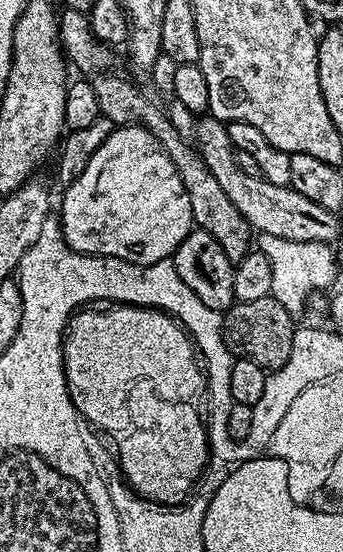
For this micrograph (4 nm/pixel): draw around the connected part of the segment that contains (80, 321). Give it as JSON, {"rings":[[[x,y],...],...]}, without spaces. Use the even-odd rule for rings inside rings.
{"rings":[[[119,303],[114,307],[83,307],[72,316],[67,322],[67,328],[63,335],[63,370],[67,373],[67,390],[71,392],[71,402],[75,404],[75,410],[79,413],[84,422],[92,421],[95,425],[100,425],[107,433],[115,436],[115,441],[119,444],[119,465],[122,476],[128,485],[135,490],[139,496],[147,501],[156,501],[162,505],[181,505],[188,500],[187,492],[195,485],[195,480],[203,473],[203,468],[207,465],[209,458],[209,429],[199,418],[199,413],[187,401],[170,401],[167,397],[159,394],[159,385],[195,385],[200,384],[201,369],[194,365],[197,360],[196,350],[190,336],[181,328],[174,317],[154,308],[140,307],[130,303]]]}

